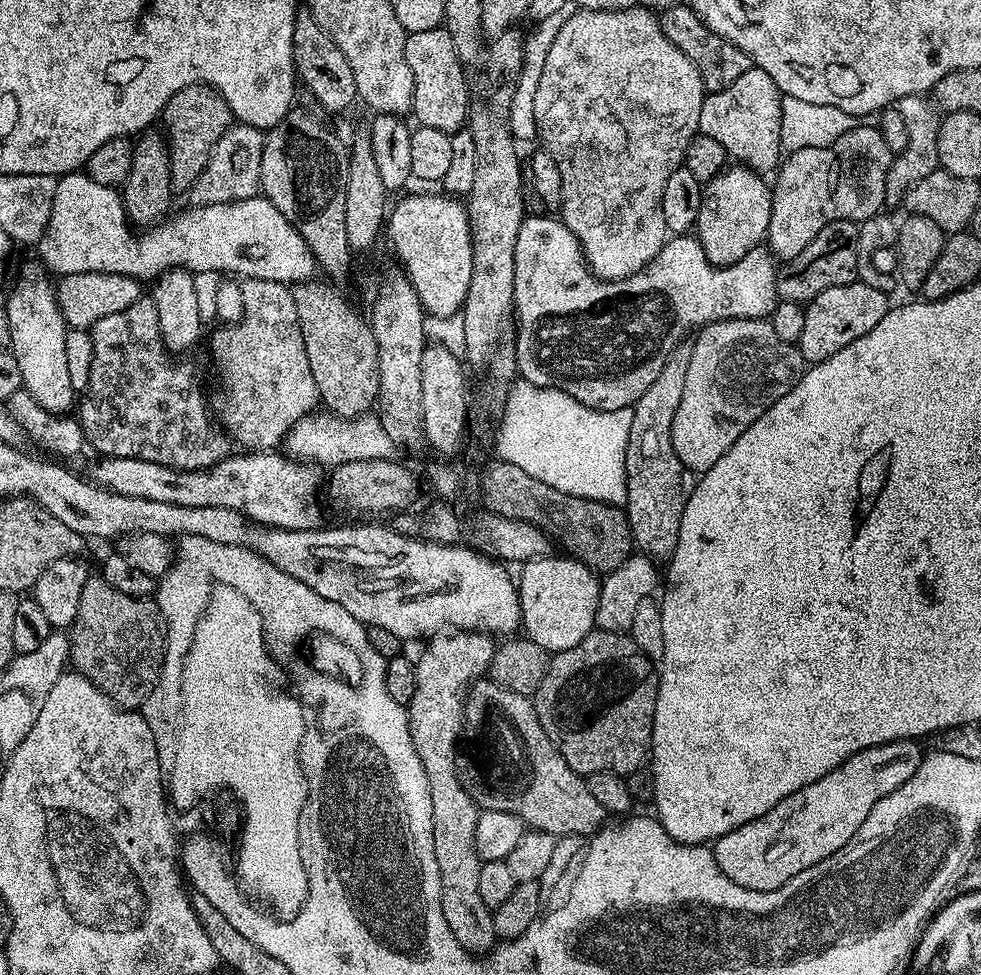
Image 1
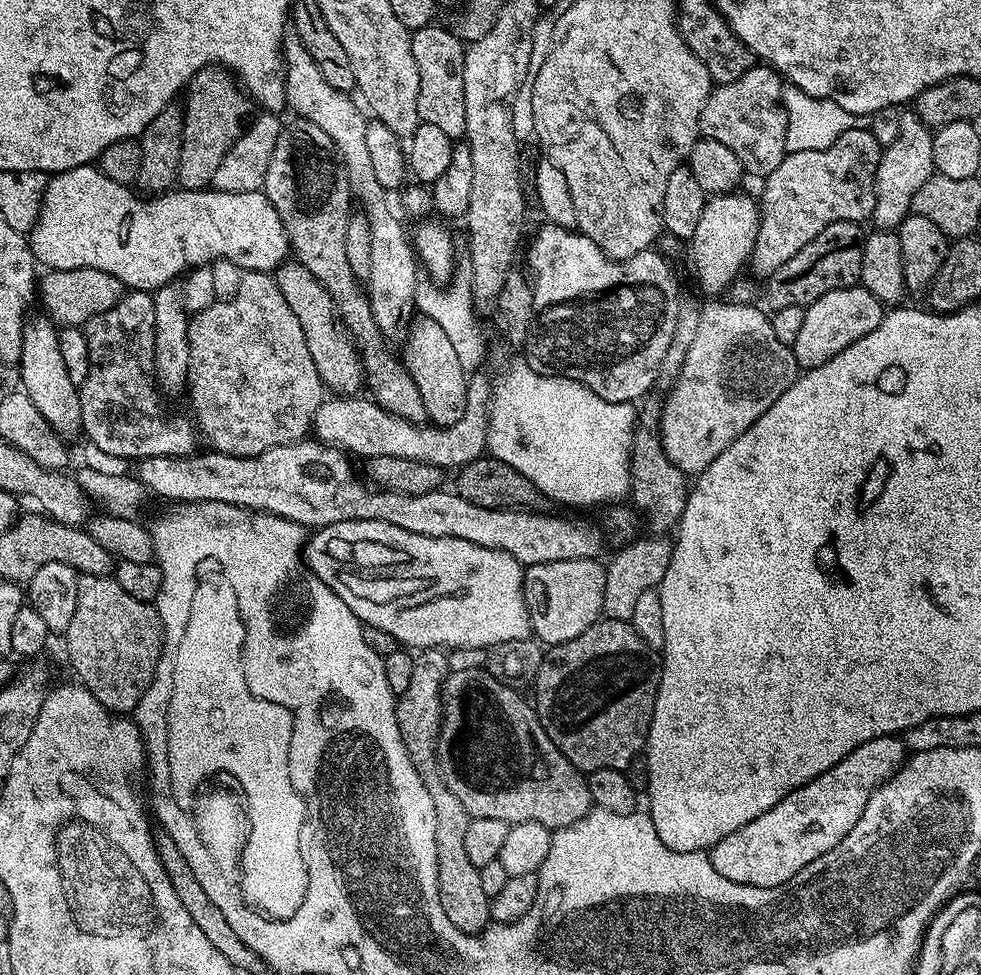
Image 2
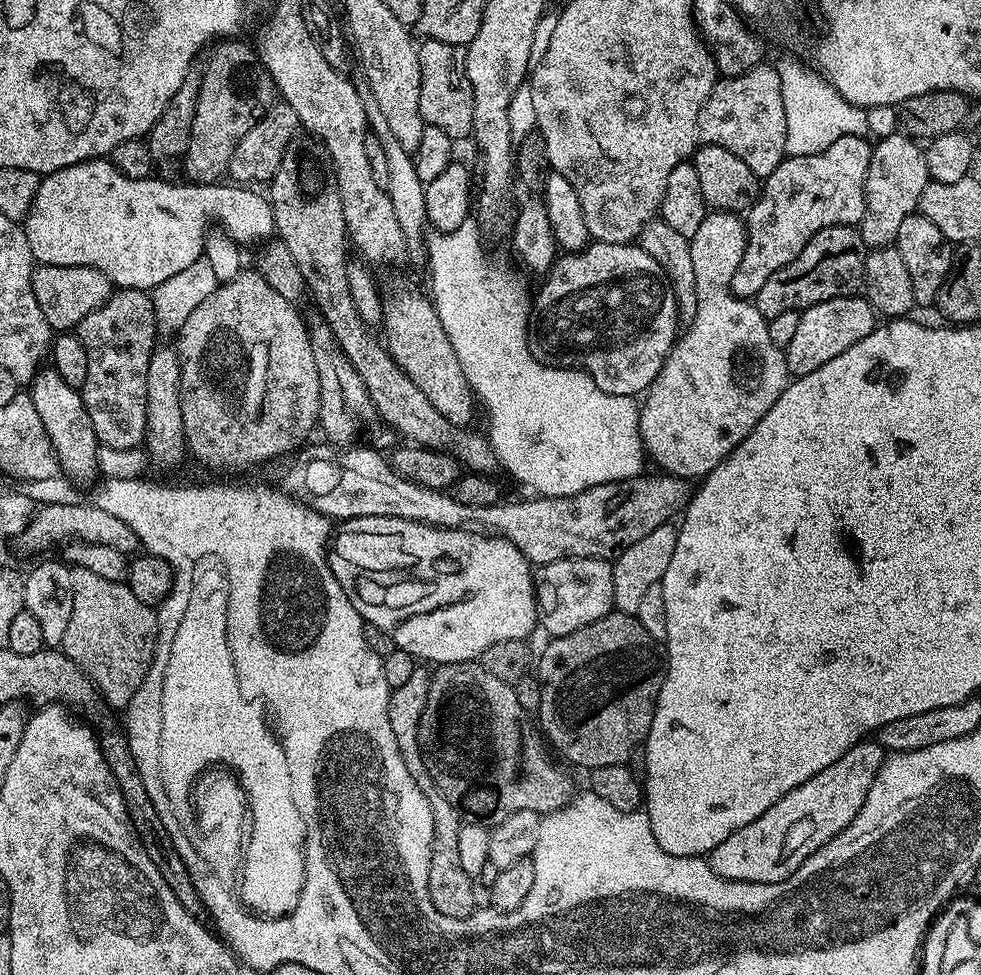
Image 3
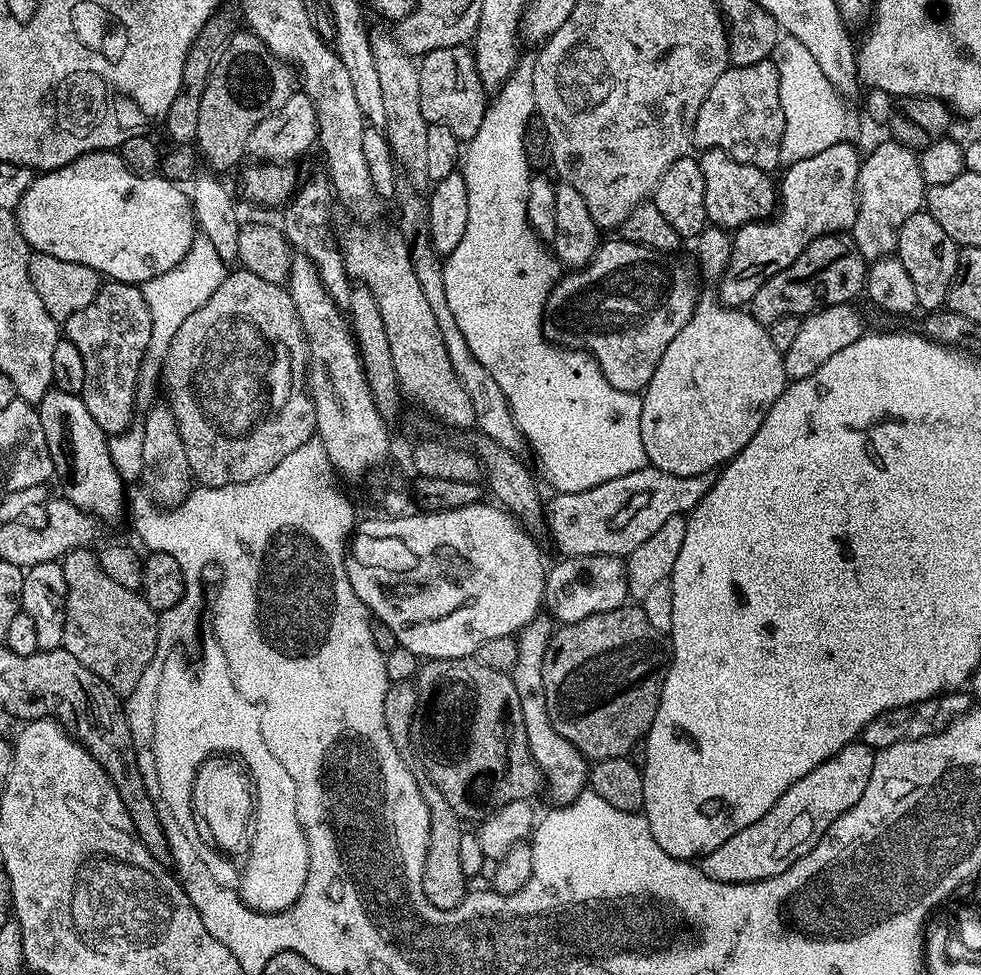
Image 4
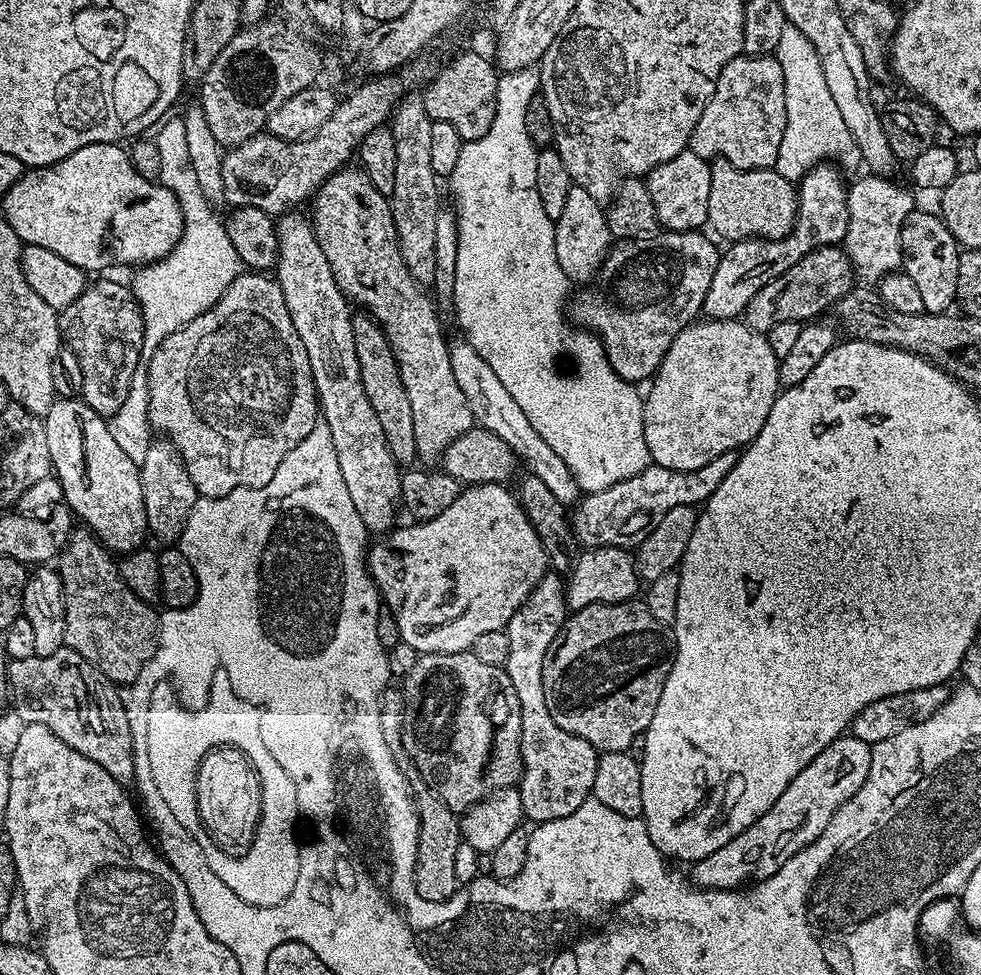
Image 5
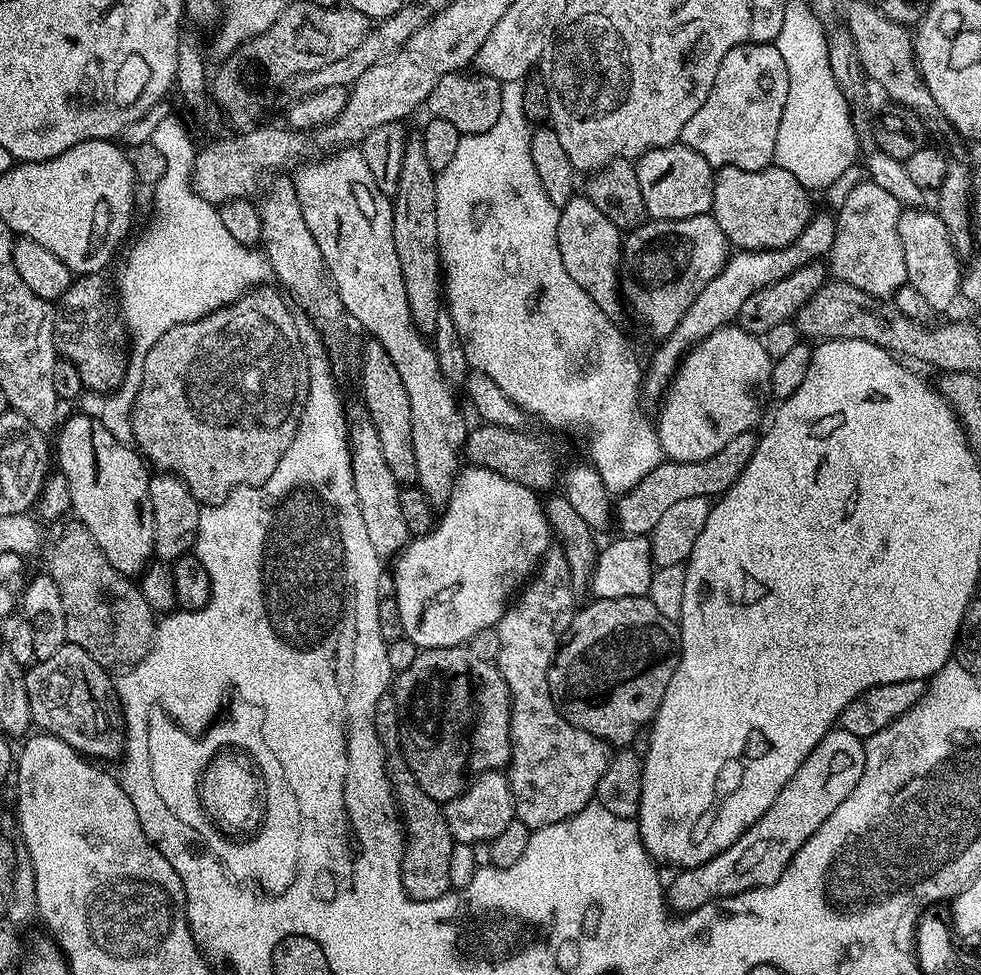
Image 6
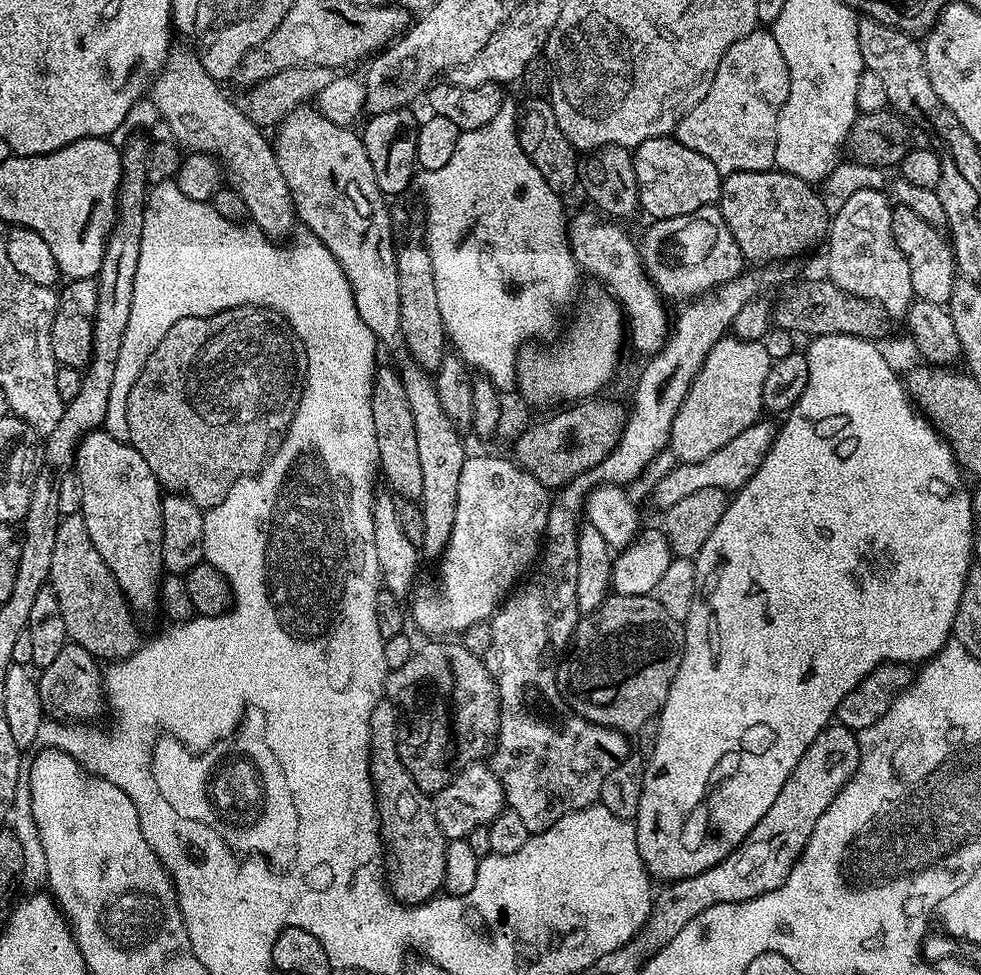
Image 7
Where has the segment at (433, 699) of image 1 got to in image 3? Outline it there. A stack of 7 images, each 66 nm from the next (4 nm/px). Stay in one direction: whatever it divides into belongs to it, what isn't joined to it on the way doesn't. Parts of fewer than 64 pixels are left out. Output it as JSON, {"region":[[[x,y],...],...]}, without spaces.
{"region":[[[418,666],[414,670],[414,674],[410,674],[408,681],[389,691],[390,730],[394,730],[394,742],[398,742],[398,750],[402,754],[402,762],[406,762],[406,770],[410,770],[414,782],[426,794],[426,798],[430,802],[430,810],[434,814],[434,842],[430,854],[430,882],[428,883],[430,902],[434,902],[434,906],[439,912],[446,914],[446,918],[464,920],[467,916],[473,915],[478,901],[476,901],[477,885],[474,883],[473,877],[468,876],[466,870],[462,870],[458,855],[458,830],[462,823],[462,817],[458,809],[442,795],[436,783],[430,778],[430,774],[426,770],[426,762],[420,753],[420,719],[422,718],[422,710],[426,710],[429,679],[429,669]]]}

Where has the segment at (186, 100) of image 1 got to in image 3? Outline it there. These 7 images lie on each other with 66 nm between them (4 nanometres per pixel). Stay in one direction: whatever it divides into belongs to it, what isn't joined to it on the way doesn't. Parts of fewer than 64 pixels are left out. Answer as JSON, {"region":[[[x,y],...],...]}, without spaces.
{"region":[[[240,38],[225,39],[217,43],[211,52],[208,65],[202,68],[202,86],[198,90],[194,126],[182,157],[184,172],[188,175],[185,177],[193,184],[217,183],[227,173],[230,158],[234,150],[238,150],[238,142],[242,142],[242,138],[254,130],[257,122],[278,100],[272,75],[258,66],[257,53],[253,49],[251,52]]]}

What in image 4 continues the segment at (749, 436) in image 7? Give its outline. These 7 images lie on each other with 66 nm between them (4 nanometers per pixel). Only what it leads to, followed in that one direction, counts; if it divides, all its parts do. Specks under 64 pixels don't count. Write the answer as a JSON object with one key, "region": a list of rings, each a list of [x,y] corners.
{"region":[[[651,466],[639,468],[634,474],[602,482],[590,490],[562,492],[546,504],[546,532],[552,535],[561,557],[619,556],[626,558],[666,518],[684,516],[712,489],[714,476],[703,472],[697,476],[675,476]]]}

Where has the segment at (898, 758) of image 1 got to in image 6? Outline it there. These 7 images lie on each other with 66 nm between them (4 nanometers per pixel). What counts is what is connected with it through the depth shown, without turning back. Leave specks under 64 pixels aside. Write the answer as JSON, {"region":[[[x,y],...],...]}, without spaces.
{"region":[[[835,727],[826,733],[822,742],[806,754],[806,762],[794,770],[794,778],[782,786],[778,798],[774,798],[770,810],[754,822],[722,854],[710,858],[710,862],[697,868],[682,868],[676,877],[666,884],[666,903],[673,913],[693,912],[706,906],[711,900],[726,896],[737,896],[749,888],[761,888],[773,882],[784,873],[784,868],[794,858],[796,851],[807,842],[810,834],[834,814],[835,808],[846,799],[846,794],[858,786],[866,762],[864,740],[850,734],[850,730]]]}

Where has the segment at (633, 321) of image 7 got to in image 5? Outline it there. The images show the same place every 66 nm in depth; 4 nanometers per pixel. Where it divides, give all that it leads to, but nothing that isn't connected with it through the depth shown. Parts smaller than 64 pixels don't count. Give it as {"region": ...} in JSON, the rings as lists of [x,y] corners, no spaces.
{"region":[[[573,186],[570,194],[566,194],[566,203],[562,214],[554,221],[554,254],[558,254],[558,266],[562,266],[562,274],[573,285],[584,286],[600,271],[600,265],[612,247],[614,238],[608,229],[608,217],[601,201],[590,198],[586,190]]]}

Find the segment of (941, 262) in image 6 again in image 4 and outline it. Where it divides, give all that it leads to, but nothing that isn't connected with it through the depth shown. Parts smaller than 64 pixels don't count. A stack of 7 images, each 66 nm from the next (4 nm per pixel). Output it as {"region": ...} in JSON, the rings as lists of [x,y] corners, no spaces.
{"region":[[[926,210],[910,214],[910,218],[902,222],[894,255],[902,262],[902,266],[906,266],[914,282],[914,290],[918,293],[920,308],[925,313],[931,314],[945,307],[959,253],[960,248],[950,238],[950,234],[946,234],[946,230],[942,230],[942,226],[938,226],[938,222],[934,222]]]}

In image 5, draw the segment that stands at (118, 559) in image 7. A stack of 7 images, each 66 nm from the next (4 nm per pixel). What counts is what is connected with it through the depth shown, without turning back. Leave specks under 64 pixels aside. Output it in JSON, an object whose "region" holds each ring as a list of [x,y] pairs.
{"region":[[[56,399],[42,417],[46,447],[50,450],[52,472],[64,491],[64,504],[109,552],[133,552],[149,535],[146,506],[142,502],[142,482],[137,464],[130,462],[110,435],[107,419],[83,399]]]}

